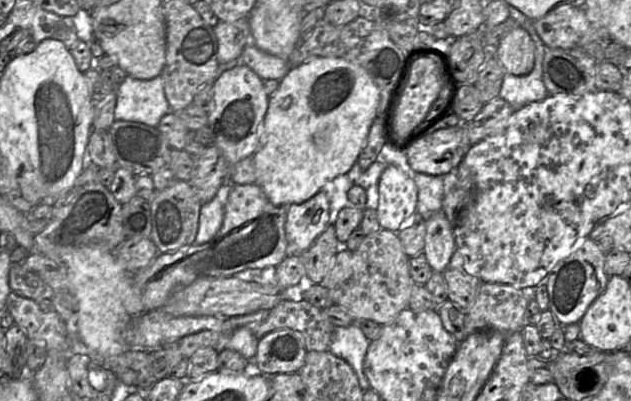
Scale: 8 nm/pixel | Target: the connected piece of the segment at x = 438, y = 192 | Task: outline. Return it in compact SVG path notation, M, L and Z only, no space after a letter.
M415 172L414 182L418 188L416 212L427 220L442 209L445 194L443 175Z

